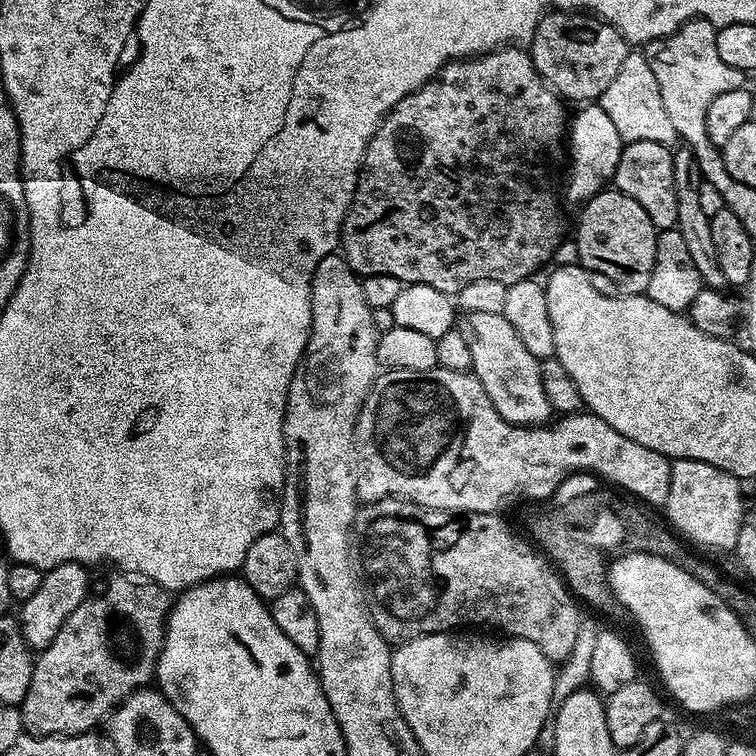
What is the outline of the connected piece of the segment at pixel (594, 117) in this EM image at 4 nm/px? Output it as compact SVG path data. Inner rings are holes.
M599 106L581 108L584 109L573 120L571 117L566 132L566 156L568 152L568 160L572 163L572 173L568 176L568 196L576 206L582 206L591 196L597 196L607 185L604 183L615 177L618 158L625 146L606 110Z

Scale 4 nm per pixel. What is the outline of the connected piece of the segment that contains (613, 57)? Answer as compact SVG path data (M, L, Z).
M552 10L545 14L530 41L534 68L555 90L557 96L568 102L599 101L603 91L617 77L629 51L628 41L605 20L599 20L591 14L567 10Z

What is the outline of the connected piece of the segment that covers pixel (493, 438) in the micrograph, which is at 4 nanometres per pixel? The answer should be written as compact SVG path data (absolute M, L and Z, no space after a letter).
M439 366L430 370L381 371L372 384L370 394L365 398L363 406L360 407L360 413L356 419L356 435L352 442L352 450L354 453L354 471L356 473L356 495L364 502L395 498L408 500L412 504L417 504L423 508L433 508L443 512L455 512L457 514L461 512L499 513L504 510L500 508L514 503L519 496L525 496L528 500L536 500L535 502L547 500L548 497L554 494L556 487L567 476L572 476L575 472L590 472L645 505L656 504L656 506L663 506L670 494L672 465L668 457L658 454L646 446L638 446L638 442L630 442L630 438L626 438L626 434L618 434L618 430L614 430L614 426L602 422L602 418L598 418L593 412L579 410L568 415L561 415L559 418L553 419L547 426L511 424L506 422L506 418L502 418L498 414L498 410L494 410L482 382L475 374L472 372L455 372Z

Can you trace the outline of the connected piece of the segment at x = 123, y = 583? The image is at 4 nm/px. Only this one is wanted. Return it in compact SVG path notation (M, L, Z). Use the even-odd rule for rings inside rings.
M112 570L109 576L104 576L100 581L93 583L89 587L86 598L78 606L78 610L74 610L74 614L70 614L70 618L66 618L66 623L62 625L62 630L58 630L58 635L54 637L54 642L50 642L50 646L46 646L35 657L32 665L32 677L30 678L30 690L26 690L26 698L18 706L20 709L20 717L24 723L24 732L30 736L78 736L88 734L93 731L95 724L103 725L107 717L114 708L131 692L137 692L140 688L149 687L153 683L156 674L156 663L160 657L160 651L164 648L164 629L168 622L168 609L170 607L170 594L162 586L158 586L153 580L143 578L133 578L131 575L125 574L119 570Z

